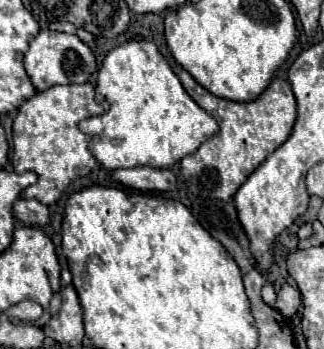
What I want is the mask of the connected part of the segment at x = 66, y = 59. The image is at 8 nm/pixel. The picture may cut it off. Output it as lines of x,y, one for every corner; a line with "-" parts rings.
41,31
29,45
25,53
25,71
29,73
37,91
45,91
53,85
87,83
97,71
97,61
89,45
85,45
77,35
59,31

